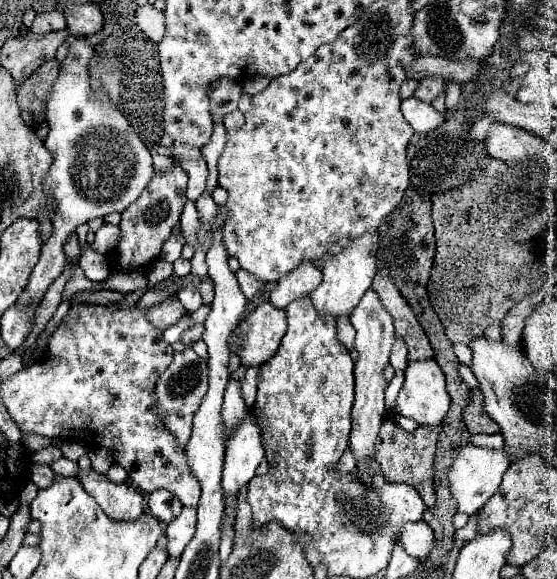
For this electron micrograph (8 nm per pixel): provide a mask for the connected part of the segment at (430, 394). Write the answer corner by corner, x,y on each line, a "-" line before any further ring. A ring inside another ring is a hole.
421,360
421,362
409,362
409,366
405,368
403,388
391,410
399,416
413,418
419,424
441,424
449,410
449,404
451,398
445,390
445,374
441,372
439,364
435,360

